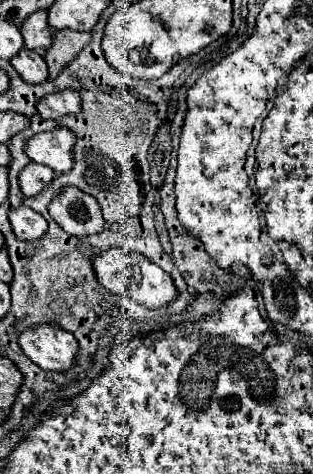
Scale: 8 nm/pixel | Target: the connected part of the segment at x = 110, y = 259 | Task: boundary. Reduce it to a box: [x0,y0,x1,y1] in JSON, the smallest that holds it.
[94,247,176,309]

